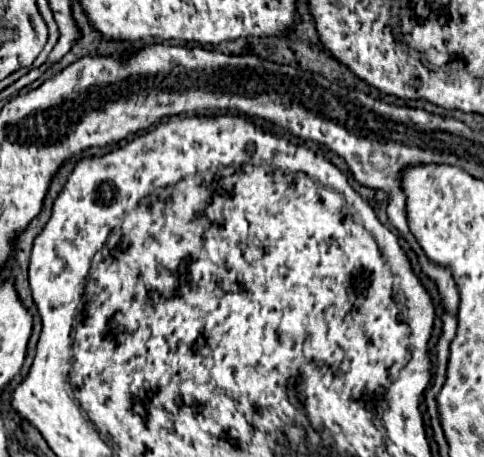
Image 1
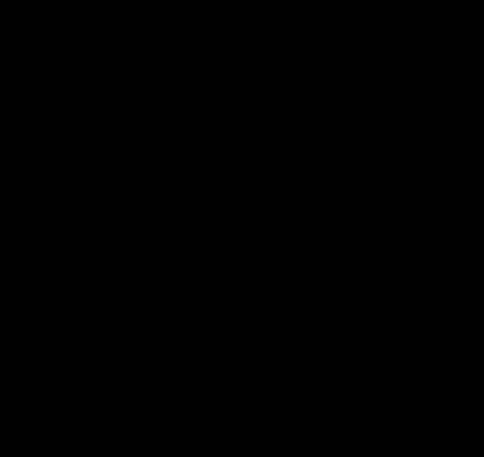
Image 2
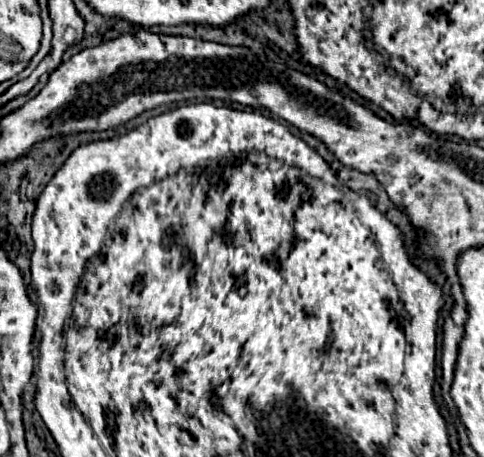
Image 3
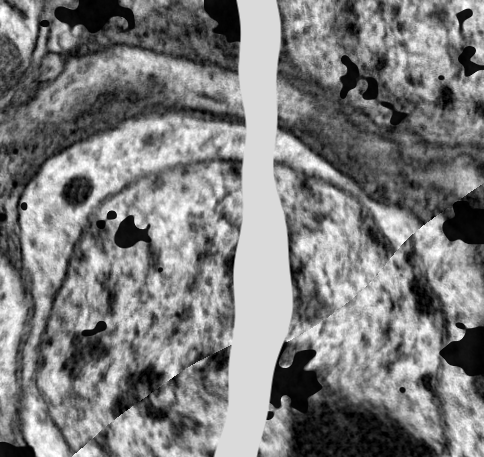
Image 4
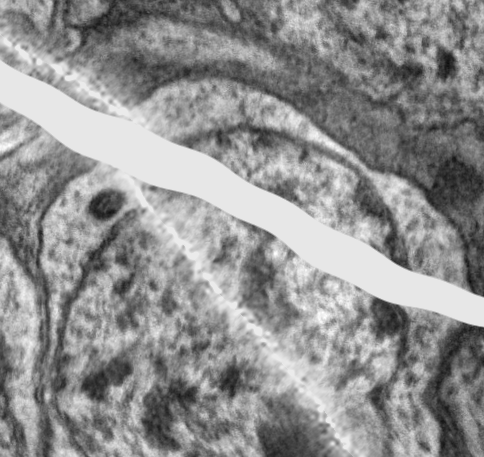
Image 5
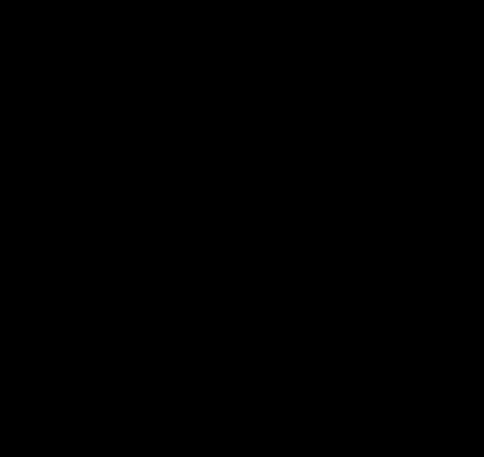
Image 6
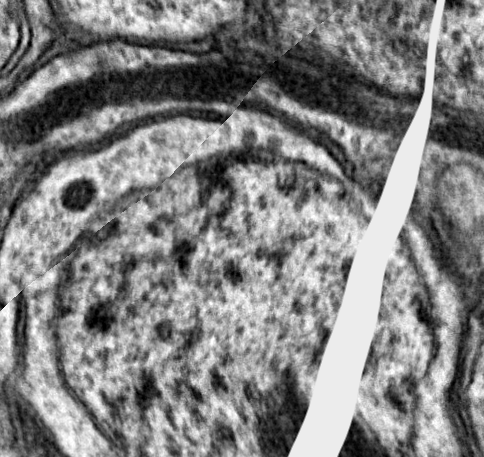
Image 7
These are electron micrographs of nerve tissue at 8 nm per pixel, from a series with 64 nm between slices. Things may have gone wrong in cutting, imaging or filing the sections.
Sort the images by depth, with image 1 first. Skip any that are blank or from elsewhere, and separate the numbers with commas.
1, 7, 3, 4, 5

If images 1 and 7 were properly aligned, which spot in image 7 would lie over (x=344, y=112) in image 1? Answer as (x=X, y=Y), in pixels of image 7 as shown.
(x=343, y=102)

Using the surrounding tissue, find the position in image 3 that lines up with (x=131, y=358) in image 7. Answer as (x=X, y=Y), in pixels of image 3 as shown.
(x=132, y=374)

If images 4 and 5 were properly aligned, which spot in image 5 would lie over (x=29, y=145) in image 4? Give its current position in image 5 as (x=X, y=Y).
(x=54, y=163)

